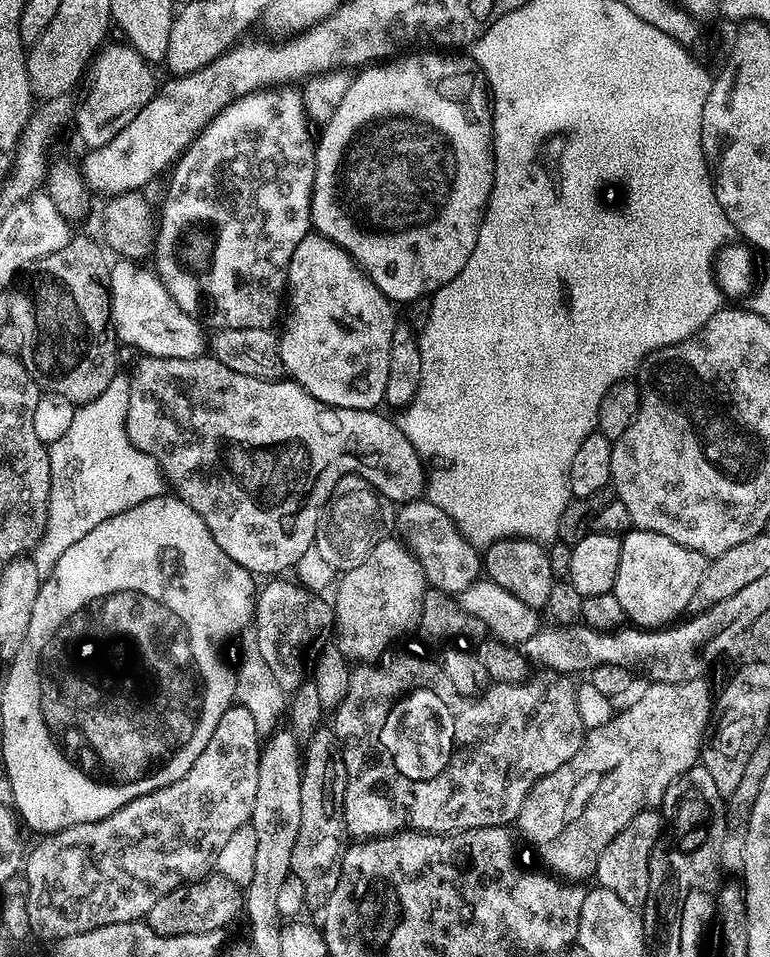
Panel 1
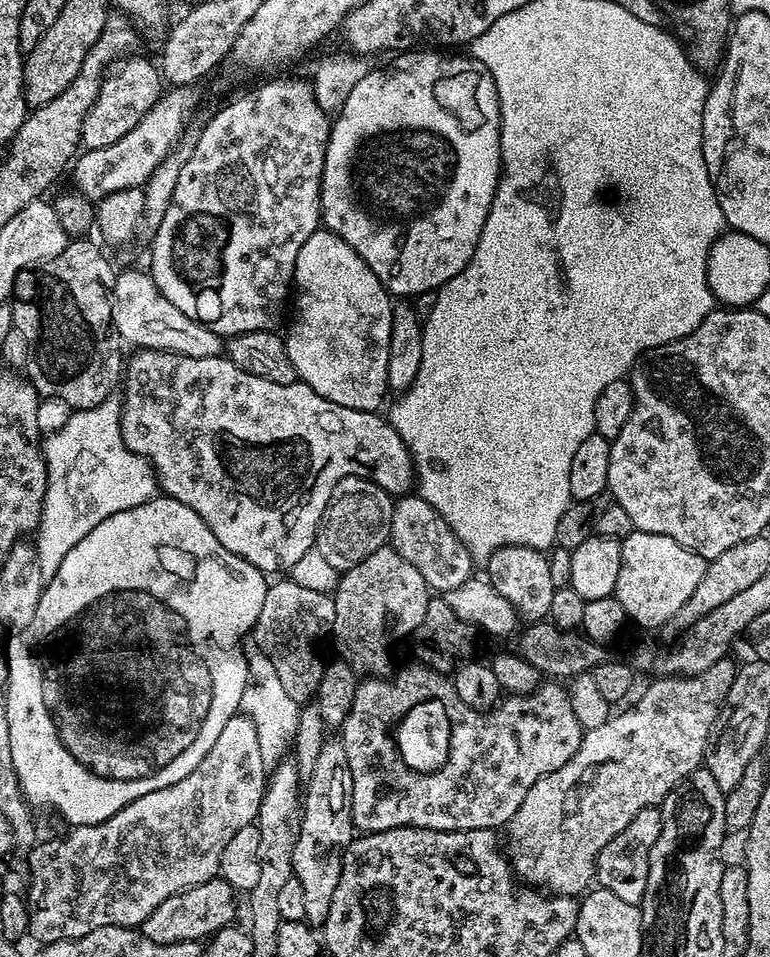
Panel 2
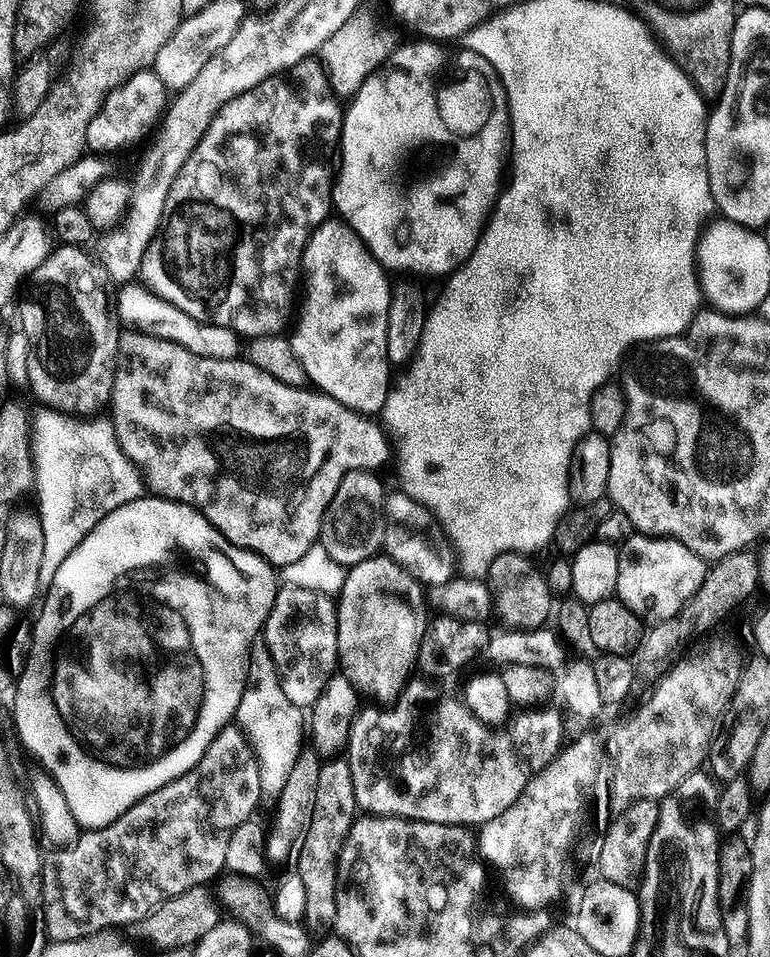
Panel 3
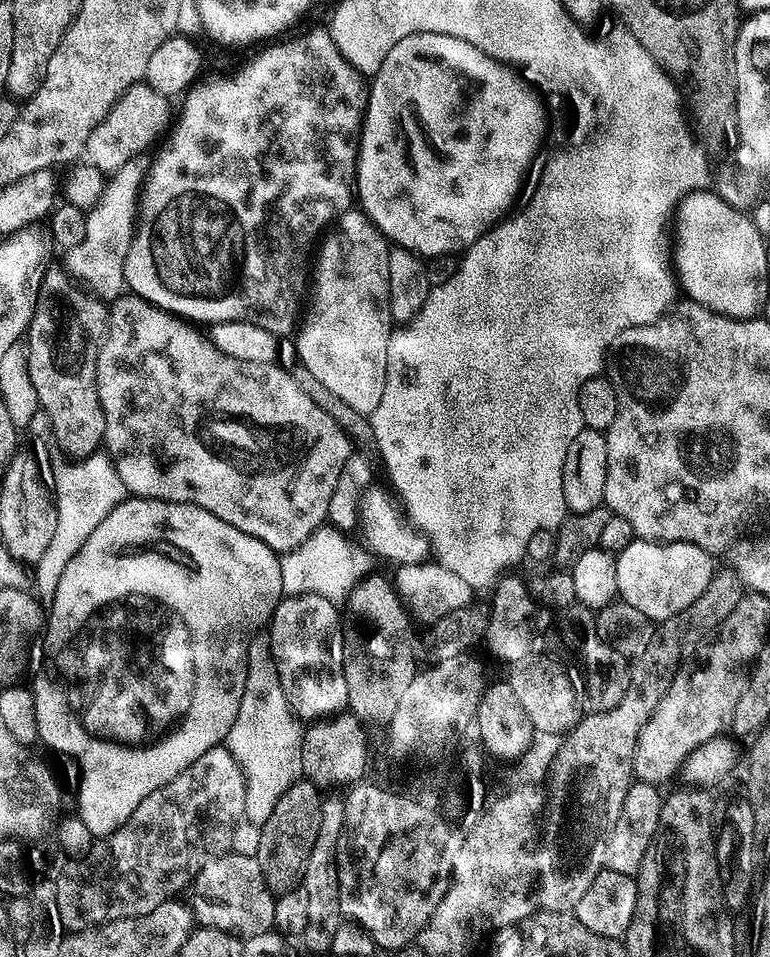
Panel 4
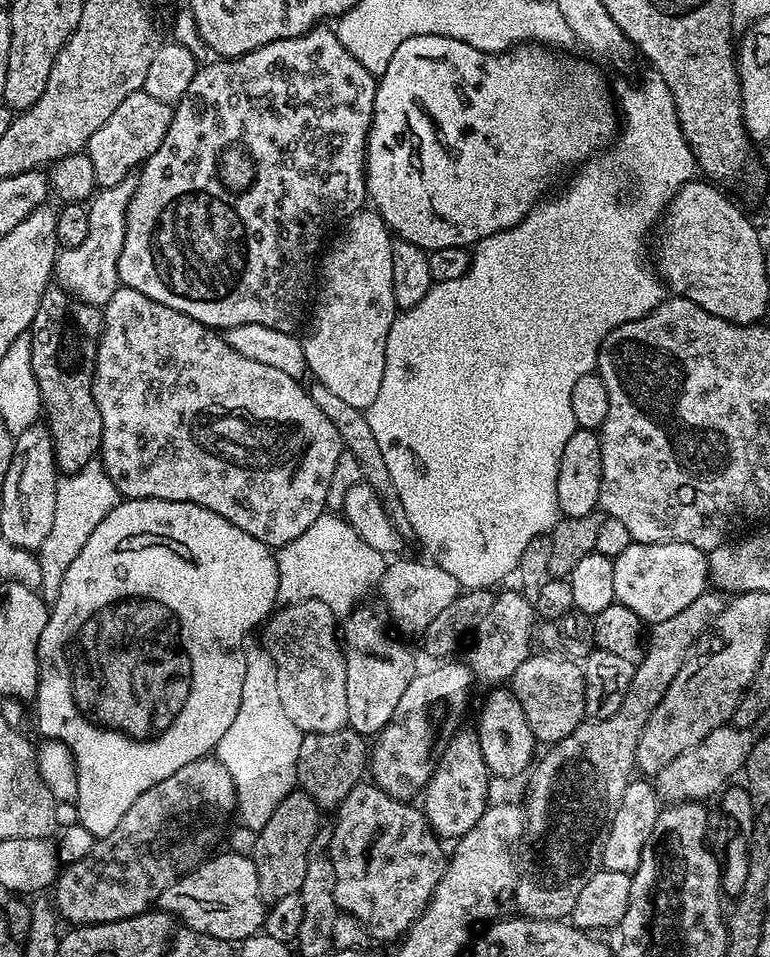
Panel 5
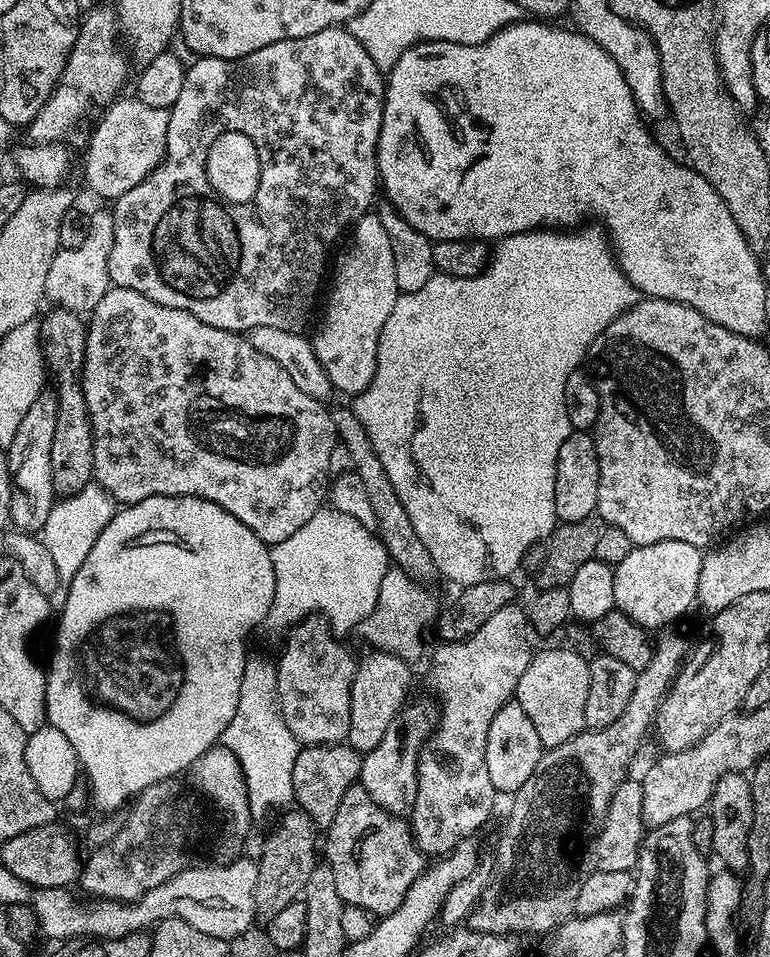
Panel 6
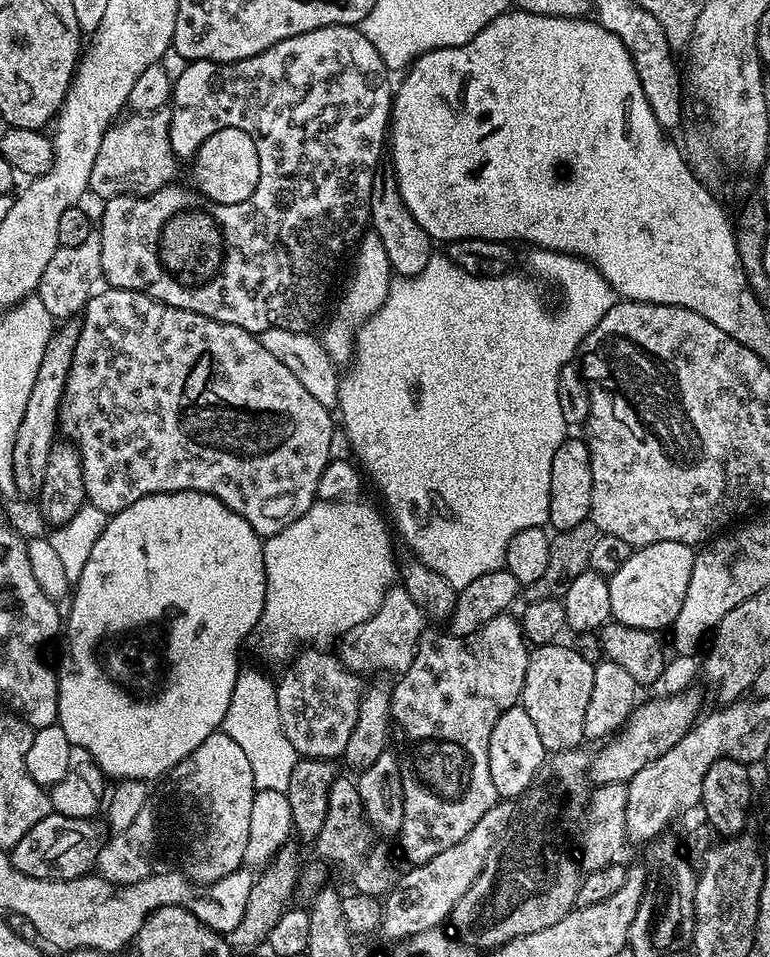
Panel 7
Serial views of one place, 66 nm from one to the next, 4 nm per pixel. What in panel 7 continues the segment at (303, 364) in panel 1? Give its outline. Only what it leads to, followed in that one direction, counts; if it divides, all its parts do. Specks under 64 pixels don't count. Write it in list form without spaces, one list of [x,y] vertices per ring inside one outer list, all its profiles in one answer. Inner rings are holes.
[[[365,231],[355,245],[356,257],[352,260],[352,273],[348,276],[348,285],[344,288],[344,297],[332,316],[328,325],[323,325],[322,339],[326,354],[337,366],[344,366],[353,359],[356,346],[356,329],[372,316],[386,302],[388,287],[392,284],[394,273],[390,266],[390,258],[386,258],[386,246],[382,246],[382,238],[374,231]]]

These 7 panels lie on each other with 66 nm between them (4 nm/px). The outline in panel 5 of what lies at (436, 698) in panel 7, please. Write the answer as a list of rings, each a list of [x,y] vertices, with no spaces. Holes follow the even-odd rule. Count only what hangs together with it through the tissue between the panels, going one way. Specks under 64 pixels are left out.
[[[504,592],[492,601],[490,614],[482,618],[476,627],[472,649],[466,655],[466,661],[472,669],[473,677],[487,686],[500,686],[511,681],[512,676],[526,662],[532,644],[532,620],[534,604],[520,592]],[[475,731],[460,732],[444,748],[444,753],[435,761],[432,776],[422,793],[422,811],[433,832],[441,838],[459,838],[482,818],[484,809],[489,807],[488,780],[490,773],[482,758],[480,739]]]

